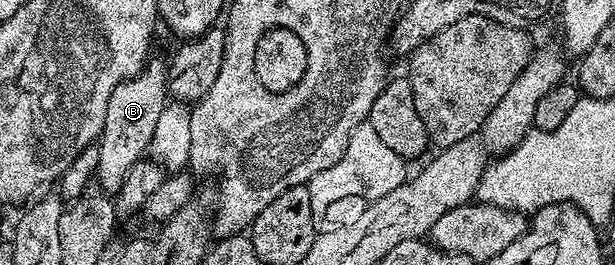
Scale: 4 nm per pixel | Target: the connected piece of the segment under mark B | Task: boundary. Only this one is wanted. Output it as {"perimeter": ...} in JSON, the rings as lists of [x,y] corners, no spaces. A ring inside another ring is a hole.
{"perimeter":[[[148,61],[140,74],[117,84],[109,96],[109,108],[105,108],[105,124],[97,139],[99,151],[94,179],[98,189],[112,196],[118,194],[125,184],[129,168],[133,168],[133,164],[137,164],[148,153],[153,140],[153,128],[157,128],[157,116],[161,116],[169,101],[167,66],[155,61]]]}

